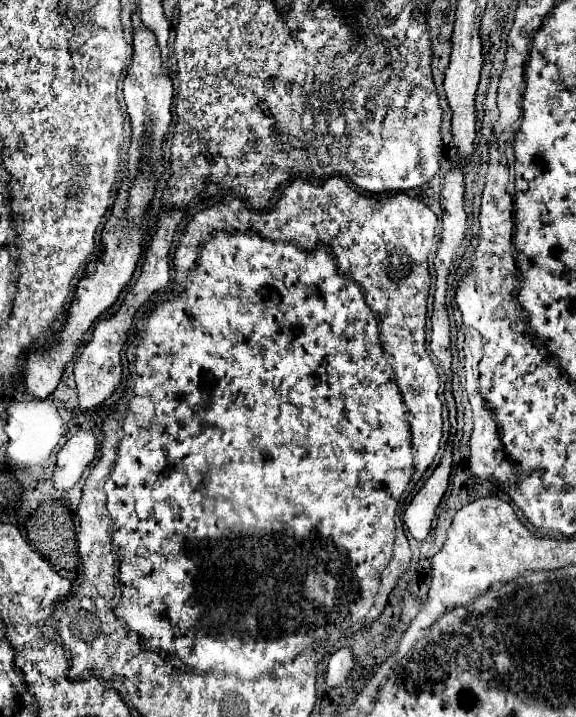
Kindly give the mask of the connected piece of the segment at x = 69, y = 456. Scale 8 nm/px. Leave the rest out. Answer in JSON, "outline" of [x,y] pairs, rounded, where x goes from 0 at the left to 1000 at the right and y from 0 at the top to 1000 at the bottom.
{"outline":[[[168,591],[155,597],[141,597],[99,633],[99,656],[92,664],[92,678],[99,683],[120,683],[134,675],[144,656],[165,642],[172,611],[165,605]]]}

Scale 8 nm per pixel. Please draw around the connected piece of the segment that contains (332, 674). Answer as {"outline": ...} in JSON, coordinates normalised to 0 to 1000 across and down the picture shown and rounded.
{"outline":[[[592,904],[582,912],[575,912],[575,918],[568,923],[568,943],[564,943],[568,957],[578,960],[578,957],[599,951],[609,932],[613,932],[613,912],[606,904]]]}

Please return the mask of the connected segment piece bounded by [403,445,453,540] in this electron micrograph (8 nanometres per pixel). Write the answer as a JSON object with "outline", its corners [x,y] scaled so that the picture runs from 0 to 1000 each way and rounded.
{"outline":[[[785,621],[773,625],[773,633],[752,661],[738,669],[731,683],[717,692],[714,703],[703,711],[703,731],[720,753],[738,753],[748,742],[748,731],[755,722],[755,709],[762,706],[769,689],[776,686],[776,669],[786,651]]]}

